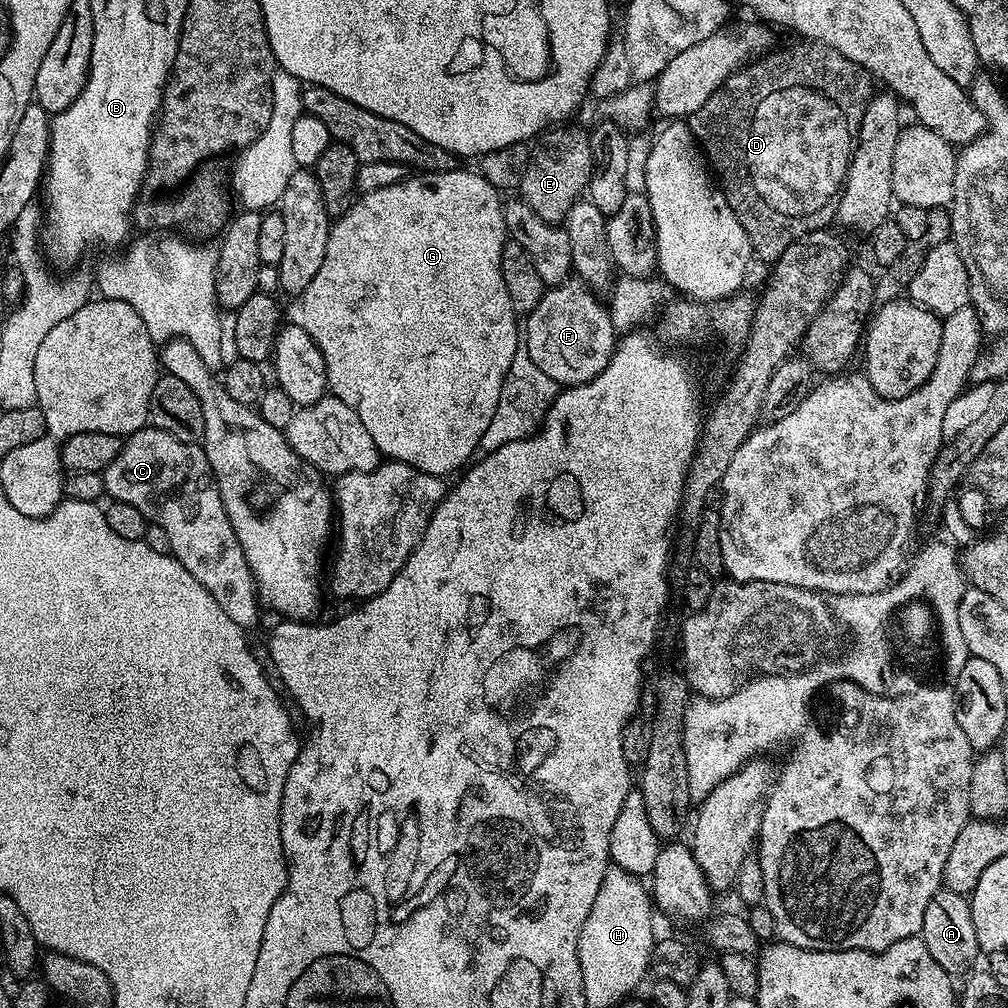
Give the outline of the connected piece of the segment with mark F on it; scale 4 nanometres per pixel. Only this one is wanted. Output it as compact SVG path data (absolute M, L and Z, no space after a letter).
M569 278L560 284L549 287L543 298L534 306L534 310L527 313L525 322L522 324L522 344L528 349L530 358L534 364L548 374L559 386L571 386L574 384L585 384L590 382L608 365L612 356L612 349L618 343L618 333L612 325L609 309L605 301L600 301L595 291L589 288L579 278Z

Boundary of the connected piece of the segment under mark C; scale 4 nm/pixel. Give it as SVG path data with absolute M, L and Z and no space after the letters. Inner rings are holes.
M151 426L139 428L137 432L133 432L121 443L118 458L114 458L114 462L110 462L110 466L104 469L104 491L112 500L118 502L130 502L130 506L138 506L138 510L142 510L142 514L148 520L149 524L157 524L162 526L162 530L166 530L166 538L170 538L170 553L175 556L178 562L182 562L182 566L186 566L186 570L190 570L190 574L194 574L194 578L198 578L198 582L202 582L202 586L206 586L206 590L210 590L214 602L218 602L218 606L226 614L229 625L235 626L240 630L249 630L256 624L256 619L260 616L261 601L258 599L256 591L256 581L252 578L252 571L246 562L246 554L242 554L242 546L238 542L238 534L234 534L234 526L230 526L230 518L226 514L226 506L222 506L222 498L218 494L218 486L214 474L210 470L210 462L206 458L203 447L200 444L187 444L178 438L174 438L174 434L166 434L166 430L158 430Z

